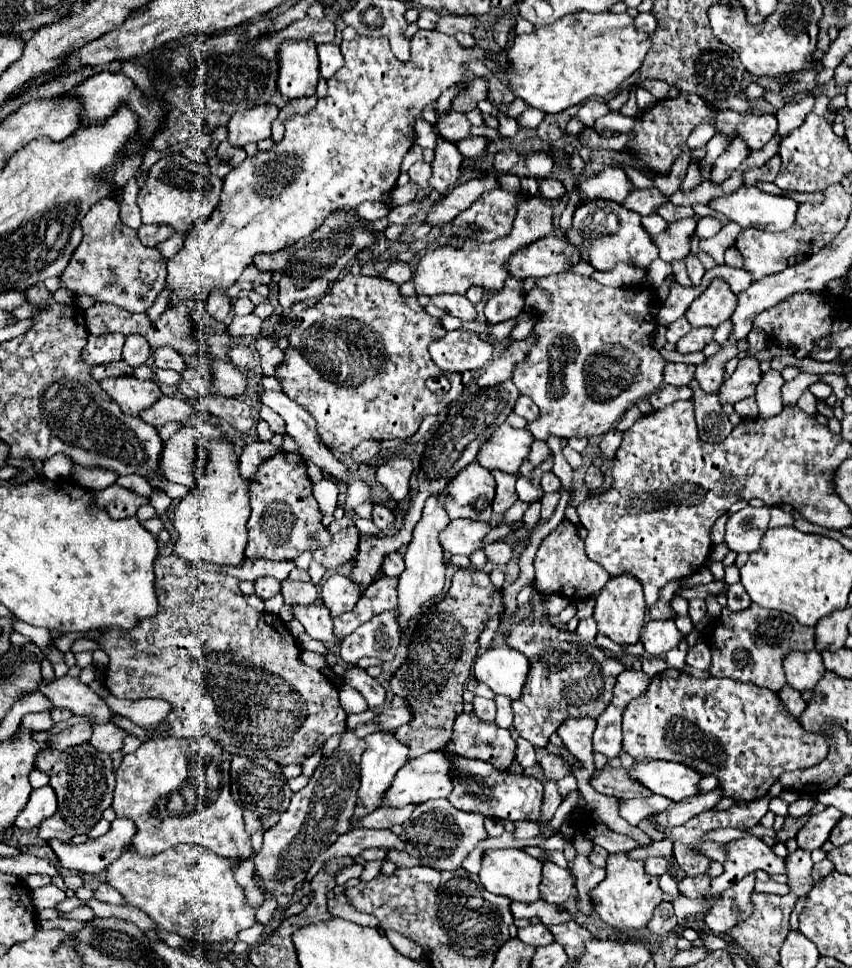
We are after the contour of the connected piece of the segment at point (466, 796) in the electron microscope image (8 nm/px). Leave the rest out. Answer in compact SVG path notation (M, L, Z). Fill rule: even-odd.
M453 759L453 785L455 789L449 795L449 801L455 809L481 813L485 817L495 819L509 819L509 821L539 821L541 819L541 805L543 805L543 783L537 777L511 773L511 771L497 771L485 761L479 759Z

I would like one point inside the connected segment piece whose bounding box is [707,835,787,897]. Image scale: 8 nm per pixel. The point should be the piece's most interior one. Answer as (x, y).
(750, 854)

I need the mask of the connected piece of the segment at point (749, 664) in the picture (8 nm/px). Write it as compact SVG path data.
M755 603L739 613L731 613L723 607L709 643L713 653L711 673L713 677L747 681L777 693L787 685L787 679L783 675L783 659L791 651L811 651L813 645L813 629L803 627L797 619L791 619L791 615L787 613L763 609Z

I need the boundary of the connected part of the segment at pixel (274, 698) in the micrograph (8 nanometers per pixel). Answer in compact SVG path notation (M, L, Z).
M169 555L155 561L155 587L159 599L159 613L155 617L143 619L129 631L107 629L99 641L111 659L105 685L115 697L165 699L173 705L167 717L171 737L209 735L231 755L271 755L281 767L289 763L301 765L331 735L347 729L347 713L339 707L339 689L321 671L301 661L295 637L281 625L283 621L277 615L259 613L249 607L235 577L191 569L177 555Z

